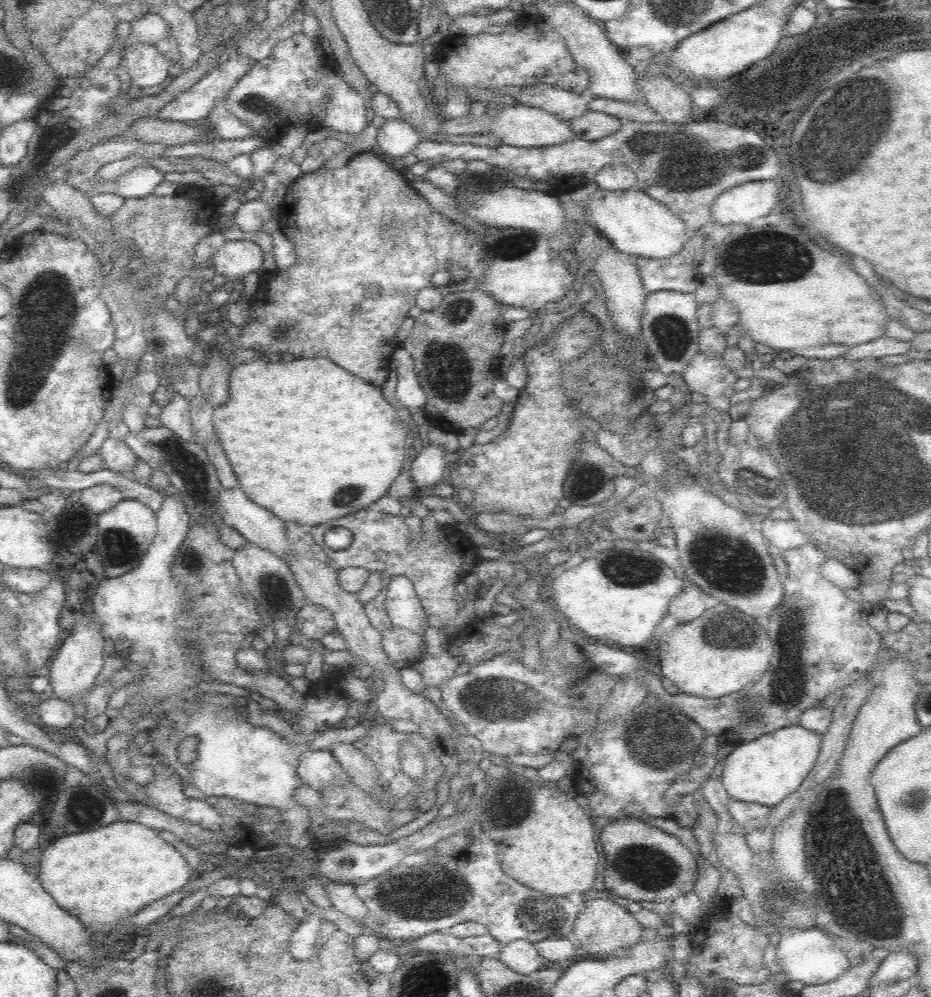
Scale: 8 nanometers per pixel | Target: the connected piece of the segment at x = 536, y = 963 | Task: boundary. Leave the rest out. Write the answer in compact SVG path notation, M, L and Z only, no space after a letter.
M529 939L513 940L501 946L498 957L508 968L525 975L540 971L546 964Z

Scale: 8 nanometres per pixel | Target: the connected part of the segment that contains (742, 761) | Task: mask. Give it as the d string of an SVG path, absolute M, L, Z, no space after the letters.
M799 724L790 725L737 745L725 758L719 775L731 800L774 807L804 781L816 762L820 745L821 736Z

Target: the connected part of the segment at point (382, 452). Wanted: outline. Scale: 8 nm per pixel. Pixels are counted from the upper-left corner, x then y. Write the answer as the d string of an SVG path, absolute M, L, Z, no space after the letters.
M261 357L249 359L234 365L229 381L230 398L224 406L222 404L215 406L211 418L214 427L213 432L220 439L224 452L232 464L232 470L237 476L238 485L244 494L252 502L258 503L262 508L279 516L283 522L298 522L303 526L308 524L307 527L310 528L310 524L318 526L318 524L326 524L330 520L354 514L358 510L376 504L377 500L387 492L389 486L399 475L410 442L406 440L406 426L402 426L402 422L398 422L396 407L392 406L389 398L382 393L381 387L362 380L350 371L342 370L330 358L298 358L292 362L282 362L282 360L268 362Z

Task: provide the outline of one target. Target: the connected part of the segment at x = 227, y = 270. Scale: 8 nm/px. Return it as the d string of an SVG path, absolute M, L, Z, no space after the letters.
M251 239L227 240L211 256L215 274L228 280L242 279L250 272L257 272L264 260L263 251Z

